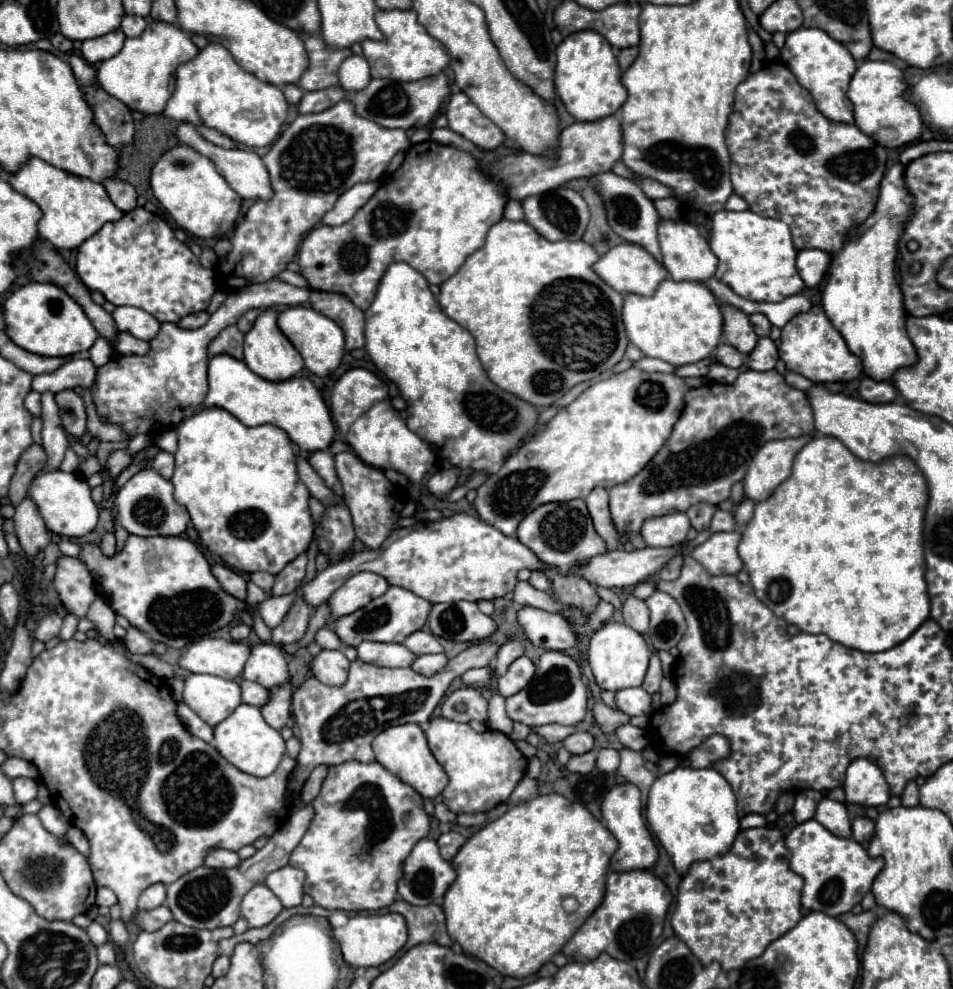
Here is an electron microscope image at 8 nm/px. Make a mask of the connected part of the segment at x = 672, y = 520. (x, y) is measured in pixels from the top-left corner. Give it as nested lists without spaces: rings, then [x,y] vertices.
[[[673,512],[661,518],[651,518],[643,524],[641,536],[647,546],[677,546],[687,540],[691,522],[685,512]]]

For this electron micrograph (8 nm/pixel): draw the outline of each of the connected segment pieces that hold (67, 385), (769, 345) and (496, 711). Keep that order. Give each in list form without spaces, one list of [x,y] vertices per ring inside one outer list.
[[[73,358],[71,362],[63,364],[53,374],[41,374],[33,378],[33,390],[37,392],[61,392],[71,388],[93,388],[93,382],[97,378],[97,366],[91,360]]]
[[[759,338],[755,350],[749,354],[747,364],[751,370],[765,372],[765,370],[775,370],[777,360],[779,360],[779,354],[777,354],[775,342],[771,338]]]
[[[493,694],[489,700],[489,728],[499,730],[503,734],[511,734],[511,718],[505,712],[505,698],[499,694]]]

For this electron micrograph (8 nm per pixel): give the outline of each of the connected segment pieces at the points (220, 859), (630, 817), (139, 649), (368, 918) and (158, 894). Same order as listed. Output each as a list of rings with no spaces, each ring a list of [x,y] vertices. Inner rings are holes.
[[[211,850],[209,856],[205,858],[205,866],[209,868],[233,868],[239,864],[241,864],[239,854],[231,850]]]
[[[615,784],[609,788],[609,792],[603,796],[599,808],[605,820],[605,826],[609,832],[617,838],[619,848],[611,858],[611,868],[615,872],[625,872],[625,870],[641,870],[641,868],[651,868],[657,860],[657,848],[655,842],[645,826],[643,814],[641,814],[641,798],[639,790],[633,784]]]
[[[127,628],[123,642],[131,654],[149,654],[153,650],[153,642],[149,640],[149,636],[137,628]]]
[[[365,914],[353,916],[343,928],[335,928],[333,936],[337,938],[343,958],[353,968],[381,966],[389,962],[407,942],[407,926],[401,914]]]
[[[151,884],[143,890],[139,898],[139,910],[153,910],[165,902],[165,886],[163,884]]]

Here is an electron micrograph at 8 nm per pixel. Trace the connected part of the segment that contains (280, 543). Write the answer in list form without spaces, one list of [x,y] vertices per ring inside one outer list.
[[[203,408],[199,410],[195,416],[187,418],[183,424],[177,426],[177,434],[179,434],[179,450],[175,452],[175,474],[171,478],[173,486],[175,486],[175,502],[185,506],[189,516],[191,516],[191,522],[195,526],[195,530],[199,532],[199,538],[201,542],[217,556],[223,558],[223,562],[237,570],[237,572],[245,572],[245,574],[251,574],[251,572],[269,572],[269,574],[279,574],[285,564],[289,564],[293,558],[297,558],[299,554],[303,554],[311,540],[313,540],[313,518],[311,518],[311,512],[309,512],[309,506],[307,506],[307,500],[309,500],[309,490],[305,488],[305,484],[299,480],[297,476],[297,466],[295,466],[295,454],[293,454],[293,448],[291,448],[291,440],[289,436],[281,430],[281,428],[275,428],[271,424],[263,424],[263,426],[255,426],[255,428],[249,428],[245,424],[241,424],[235,416],[231,416],[227,410],[223,408]]]

